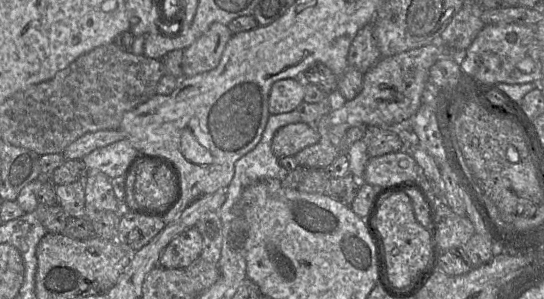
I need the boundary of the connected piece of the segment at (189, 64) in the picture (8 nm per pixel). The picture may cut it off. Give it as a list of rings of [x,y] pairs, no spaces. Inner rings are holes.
[[[213,23],[201,37],[183,50],[184,77],[192,77],[215,69],[232,36],[233,33],[227,25]]]

